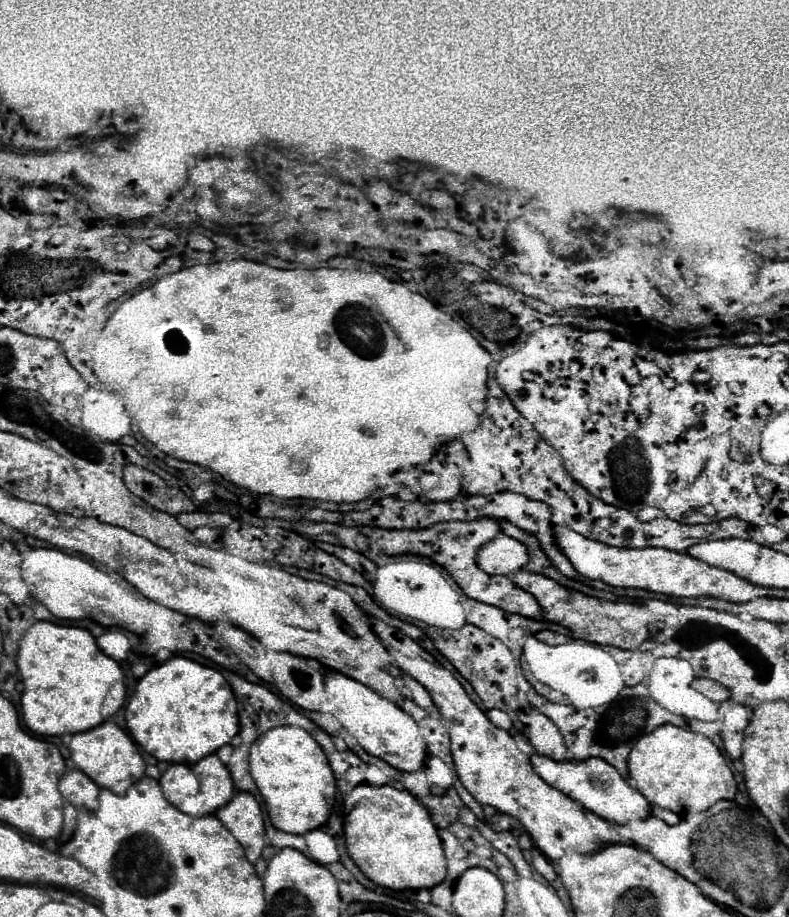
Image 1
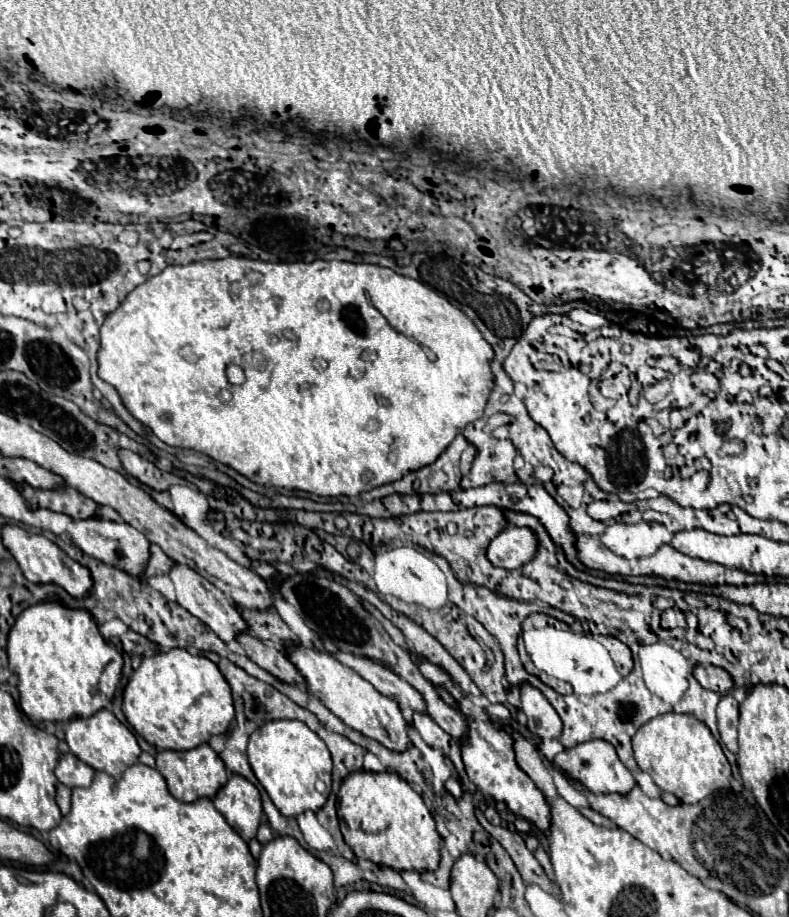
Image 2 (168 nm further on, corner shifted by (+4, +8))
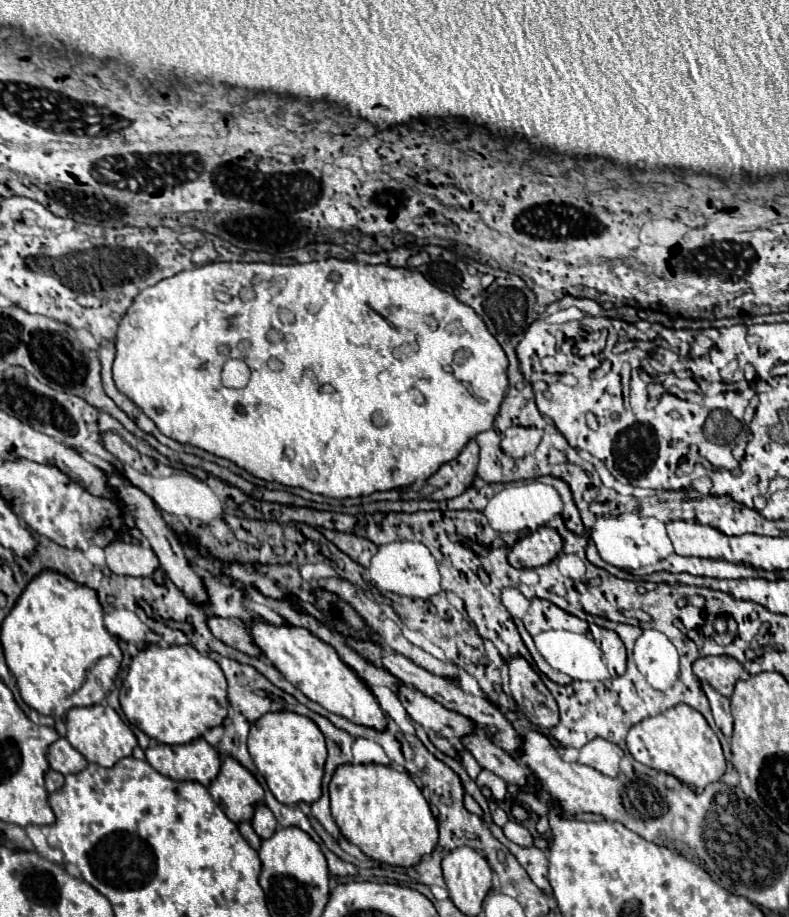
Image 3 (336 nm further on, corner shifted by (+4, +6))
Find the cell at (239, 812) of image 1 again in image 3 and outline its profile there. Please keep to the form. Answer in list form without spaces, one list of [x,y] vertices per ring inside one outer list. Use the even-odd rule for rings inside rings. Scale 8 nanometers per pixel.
[[[224,757],[218,777],[210,783],[212,799],[230,821],[252,821],[256,805],[264,801],[264,789],[236,759]]]

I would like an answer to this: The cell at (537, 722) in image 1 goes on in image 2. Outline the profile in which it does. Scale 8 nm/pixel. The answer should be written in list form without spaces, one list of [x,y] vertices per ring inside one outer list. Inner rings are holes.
[[[530,683],[520,685],[520,703],[522,711],[528,717],[528,731],[540,739],[558,739],[562,731],[562,719],[550,701],[532,687]]]

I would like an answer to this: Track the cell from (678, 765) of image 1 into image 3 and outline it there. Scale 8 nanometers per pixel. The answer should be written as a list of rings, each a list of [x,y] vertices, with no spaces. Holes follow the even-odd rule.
[[[684,703],[634,725],[628,731],[626,743],[630,755],[636,761],[656,771],[674,775],[680,783],[690,785],[696,793],[702,793],[708,783],[720,781],[726,771],[726,759],[716,733],[710,729],[706,719],[698,711]]]

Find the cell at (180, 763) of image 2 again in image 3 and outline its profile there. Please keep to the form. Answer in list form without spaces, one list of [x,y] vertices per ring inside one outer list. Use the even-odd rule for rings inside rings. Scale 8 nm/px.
[[[202,737],[186,745],[156,745],[146,749],[146,761],[176,781],[200,781],[208,787],[220,773],[220,755]]]

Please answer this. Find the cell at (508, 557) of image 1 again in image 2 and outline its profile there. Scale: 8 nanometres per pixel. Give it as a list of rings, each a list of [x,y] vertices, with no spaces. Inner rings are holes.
[[[528,527],[504,529],[488,547],[488,559],[496,567],[518,569],[534,559],[538,551],[538,537]]]

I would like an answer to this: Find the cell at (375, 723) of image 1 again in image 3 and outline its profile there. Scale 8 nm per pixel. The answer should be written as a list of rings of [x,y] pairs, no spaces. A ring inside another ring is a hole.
[[[258,621],[250,625],[250,633],[254,643],[262,649],[262,653],[274,663],[274,667],[294,685],[298,687],[308,699],[320,703],[324,709],[346,717],[348,721],[364,727],[374,727],[376,731],[384,731],[388,721],[384,711],[380,709],[374,695],[368,691],[364,681],[338,657],[338,653],[314,637],[310,631],[292,625],[270,625]]]

